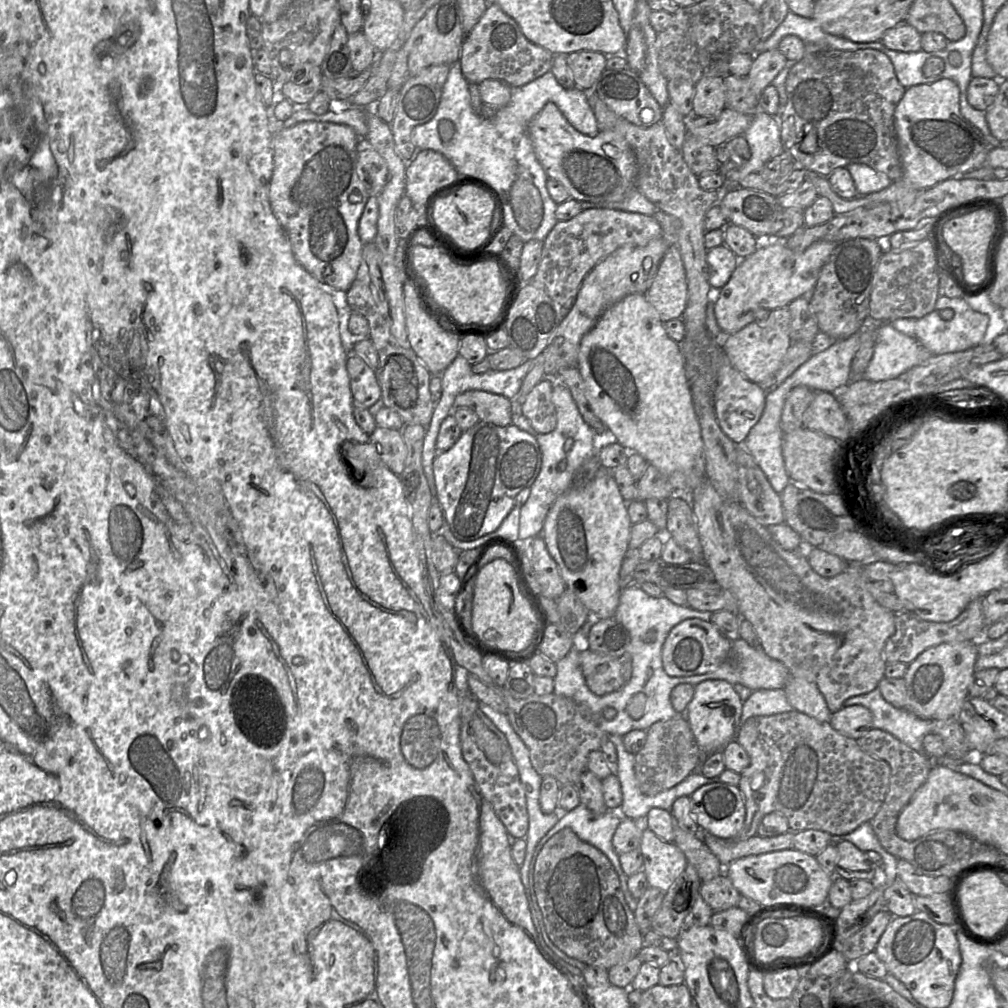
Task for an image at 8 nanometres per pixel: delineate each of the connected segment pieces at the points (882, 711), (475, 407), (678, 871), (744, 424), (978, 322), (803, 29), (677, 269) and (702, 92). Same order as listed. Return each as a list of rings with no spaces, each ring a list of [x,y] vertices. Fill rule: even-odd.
[[[878,687],[869,693],[850,697],[843,703],[843,707],[852,705],[862,705],[871,711],[872,728],[892,734],[917,752],[924,752],[923,739],[927,734],[933,734],[932,720],[894,707],[883,698]]]
[[[469,390],[459,394],[454,408],[468,407],[479,419],[497,426],[512,424],[512,401],[502,395],[481,390]]]
[[[649,828],[644,829],[639,846],[643,868],[649,886],[667,891],[682,875],[688,861],[673,843],[659,838]]]
[[[724,353],[724,363],[719,368],[717,388],[713,396],[713,408],[718,425],[731,441],[736,444],[743,444],[749,431],[762,415],[765,397],[765,389],[737,371]]]
[[[939,296],[933,310],[922,318],[898,318],[889,322],[897,331],[920,342],[933,355],[964,351],[982,343],[989,317],[974,311],[964,298]]]
[[[789,11],[786,15],[783,22],[777,27],[774,33],[763,43],[758,45],[758,52],[754,55],[754,57],[761,52],[765,52],[768,50],[778,49],[778,46],[781,40],[787,35],[795,35],[799,37],[805,44],[815,44],[820,45],[821,40],[825,40],[826,32],[822,30],[820,24],[811,18],[805,18],[800,15],[794,14]]]
[[[675,242],[670,243],[645,295],[663,323],[682,317],[687,304],[687,280]]]
[[[708,76],[700,79],[694,88],[693,115],[717,116],[726,108],[725,89],[722,76]]]

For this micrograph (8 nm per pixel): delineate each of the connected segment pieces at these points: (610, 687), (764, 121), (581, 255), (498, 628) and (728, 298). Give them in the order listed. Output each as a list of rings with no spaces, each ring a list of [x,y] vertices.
[[[583,649],[579,652],[579,659],[586,684],[594,694],[603,696],[624,686],[618,658]]]
[[[757,111],[753,115],[750,126],[742,136],[749,145],[751,157],[746,164],[737,167],[739,180],[750,173],[758,173],[766,162],[784,152],[778,118],[765,112]]]
[[[611,208],[584,209],[567,221],[558,221],[543,241],[542,258],[532,284],[543,289],[559,305],[563,317],[570,312],[586,275],[602,259],[617,248],[645,246],[662,236],[662,229],[653,215],[626,212]]]
[[[496,558],[481,570],[474,586],[471,627],[482,641],[503,649],[521,650],[533,640],[537,612],[520,590],[515,569],[505,559]]]
[[[783,240],[770,241],[750,256],[738,257],[737,267],[720,289],[715,302],[715,317],[724,334],[733,334],[746,325],[765,318],[778,308],[787,307],[799,297],[808,297],[837,243],[817,241],[802,252],[790,250]]]

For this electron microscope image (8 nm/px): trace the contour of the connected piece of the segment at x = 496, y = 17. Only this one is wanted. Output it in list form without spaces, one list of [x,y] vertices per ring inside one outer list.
[[[489,3],[472,30],[465,35],[459,64],[469,83],[479,84],[485,79],[497,79],[511,87],[523,86],[547,71],[551,71],[554,54],[530,42],[517,22],[496,3]]]

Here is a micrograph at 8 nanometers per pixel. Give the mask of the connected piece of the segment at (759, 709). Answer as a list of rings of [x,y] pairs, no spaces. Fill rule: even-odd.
[[[784,689],[755,690],[743,702],[741,724],[754,716],[770,716],[794,710]]]

